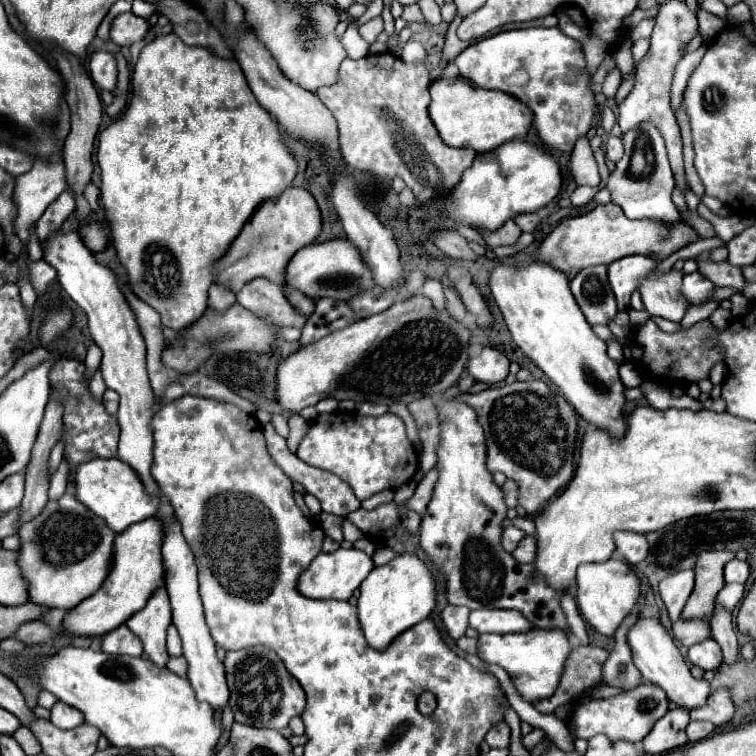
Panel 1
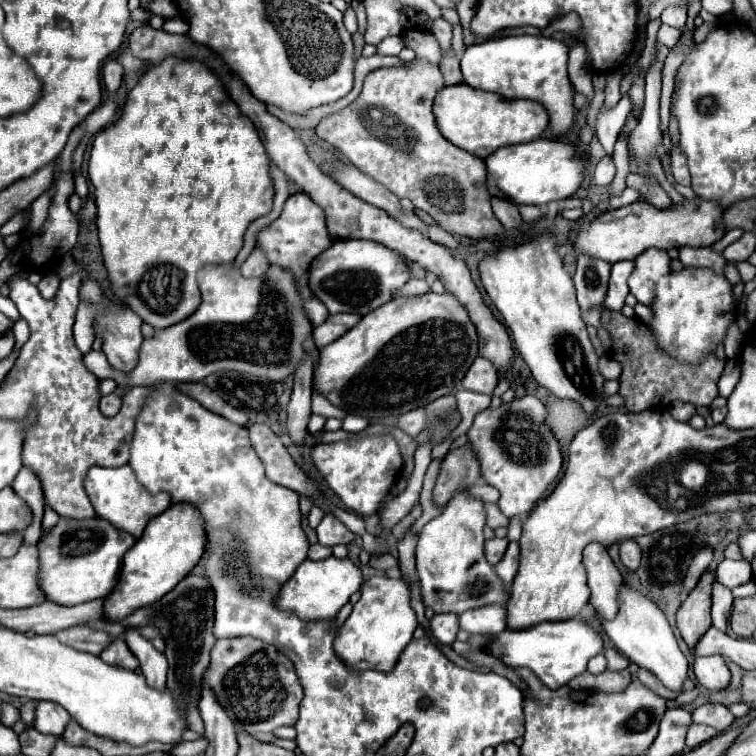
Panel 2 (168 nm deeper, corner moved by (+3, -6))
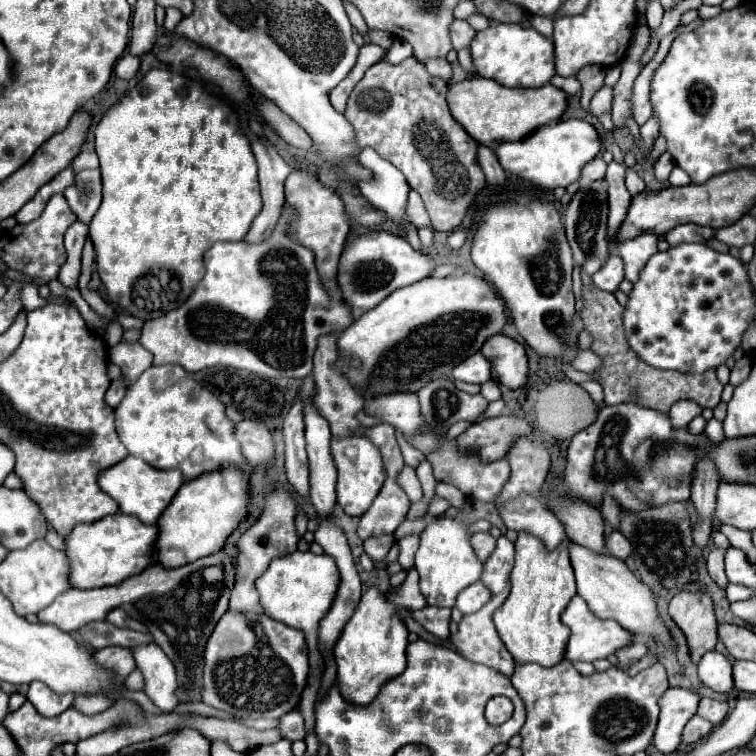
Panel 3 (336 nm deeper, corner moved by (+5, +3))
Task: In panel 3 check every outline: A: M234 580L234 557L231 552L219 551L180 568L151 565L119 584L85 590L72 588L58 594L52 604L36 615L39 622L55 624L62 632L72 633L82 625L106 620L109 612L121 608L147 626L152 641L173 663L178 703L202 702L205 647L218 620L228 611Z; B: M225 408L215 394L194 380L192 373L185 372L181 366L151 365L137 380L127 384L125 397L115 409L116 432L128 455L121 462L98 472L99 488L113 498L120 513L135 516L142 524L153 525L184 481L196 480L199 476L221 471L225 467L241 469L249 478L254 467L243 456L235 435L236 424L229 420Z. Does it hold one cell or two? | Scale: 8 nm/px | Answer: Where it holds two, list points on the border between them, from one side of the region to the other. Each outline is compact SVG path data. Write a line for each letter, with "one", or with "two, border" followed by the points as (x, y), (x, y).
A: one
B: two, border (128, 455), (140, 458), (157, 469), (177, 470), (184, 480)

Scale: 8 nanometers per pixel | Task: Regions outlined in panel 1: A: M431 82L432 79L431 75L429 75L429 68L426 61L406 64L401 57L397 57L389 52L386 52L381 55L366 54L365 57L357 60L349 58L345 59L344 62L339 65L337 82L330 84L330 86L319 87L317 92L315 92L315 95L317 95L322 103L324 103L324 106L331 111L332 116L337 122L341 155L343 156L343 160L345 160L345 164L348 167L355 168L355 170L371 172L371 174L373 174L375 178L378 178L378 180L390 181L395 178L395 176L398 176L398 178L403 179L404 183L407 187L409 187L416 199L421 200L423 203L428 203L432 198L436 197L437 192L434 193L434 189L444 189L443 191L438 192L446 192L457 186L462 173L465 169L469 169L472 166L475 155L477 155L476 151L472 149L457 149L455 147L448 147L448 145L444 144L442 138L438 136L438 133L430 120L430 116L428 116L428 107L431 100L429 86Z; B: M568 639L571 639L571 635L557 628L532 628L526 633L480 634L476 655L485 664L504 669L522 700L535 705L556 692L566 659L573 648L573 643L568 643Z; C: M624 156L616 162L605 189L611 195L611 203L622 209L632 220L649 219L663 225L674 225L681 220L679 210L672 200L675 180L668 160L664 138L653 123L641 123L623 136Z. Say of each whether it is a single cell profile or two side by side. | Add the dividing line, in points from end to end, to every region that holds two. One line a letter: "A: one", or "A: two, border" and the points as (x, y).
A: one
B: one
C: one

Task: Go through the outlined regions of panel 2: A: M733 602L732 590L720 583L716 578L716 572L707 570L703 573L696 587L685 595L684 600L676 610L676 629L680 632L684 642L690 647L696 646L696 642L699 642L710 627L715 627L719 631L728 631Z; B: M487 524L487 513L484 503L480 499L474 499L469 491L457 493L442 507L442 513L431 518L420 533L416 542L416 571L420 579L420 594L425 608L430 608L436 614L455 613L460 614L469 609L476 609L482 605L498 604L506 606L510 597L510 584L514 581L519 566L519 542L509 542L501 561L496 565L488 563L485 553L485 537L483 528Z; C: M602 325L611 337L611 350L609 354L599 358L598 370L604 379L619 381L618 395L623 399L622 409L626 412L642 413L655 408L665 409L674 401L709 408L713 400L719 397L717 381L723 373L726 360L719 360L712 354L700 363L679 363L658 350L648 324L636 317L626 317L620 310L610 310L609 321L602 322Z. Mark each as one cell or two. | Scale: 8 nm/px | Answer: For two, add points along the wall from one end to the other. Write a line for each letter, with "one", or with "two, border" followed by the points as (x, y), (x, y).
A: two, border (715, 577), (711, 584), (710, 614), (712, 626)
B: two, border (494, 565), (493, 567), (500, 583), (509, 590)
C: two, border (608, 355), (621, 367), (618, 380)

